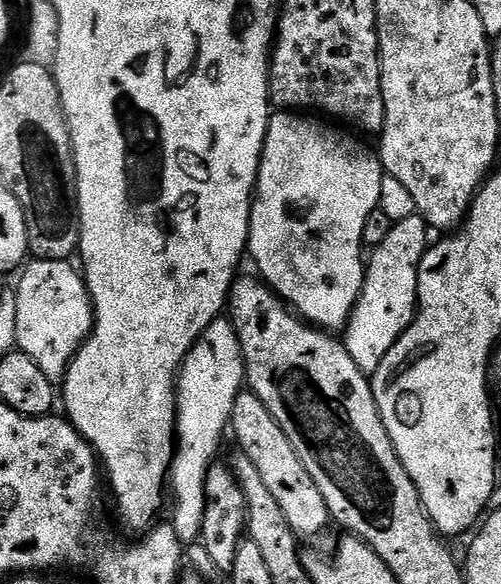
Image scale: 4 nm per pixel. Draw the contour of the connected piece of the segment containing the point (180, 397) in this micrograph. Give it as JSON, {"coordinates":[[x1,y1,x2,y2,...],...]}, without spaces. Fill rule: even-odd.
{"coordinates":[[221,316,209,324,209,328,193,344,189,356,183,362,177,379,175,391,175,432,177,445,175,459,171,462,169,471,169,490,175,493,175,515,169,518,169,525,177,532,177,540,184,544,199,542,199,533,205,520,205,476,209,468,216,465,219,445,223,442,223,433,228,433,231,424,231,413,237,396,244,393,247,369,243,367,241,340,235,331,230,317]]}

